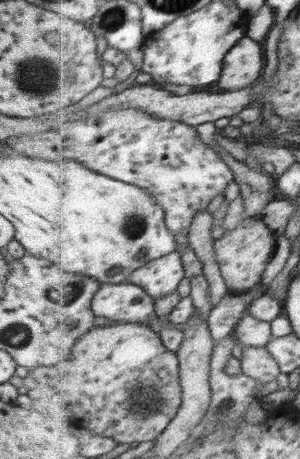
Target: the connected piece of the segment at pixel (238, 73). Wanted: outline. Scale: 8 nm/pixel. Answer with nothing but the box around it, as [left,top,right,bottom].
[220,35,264,91]

